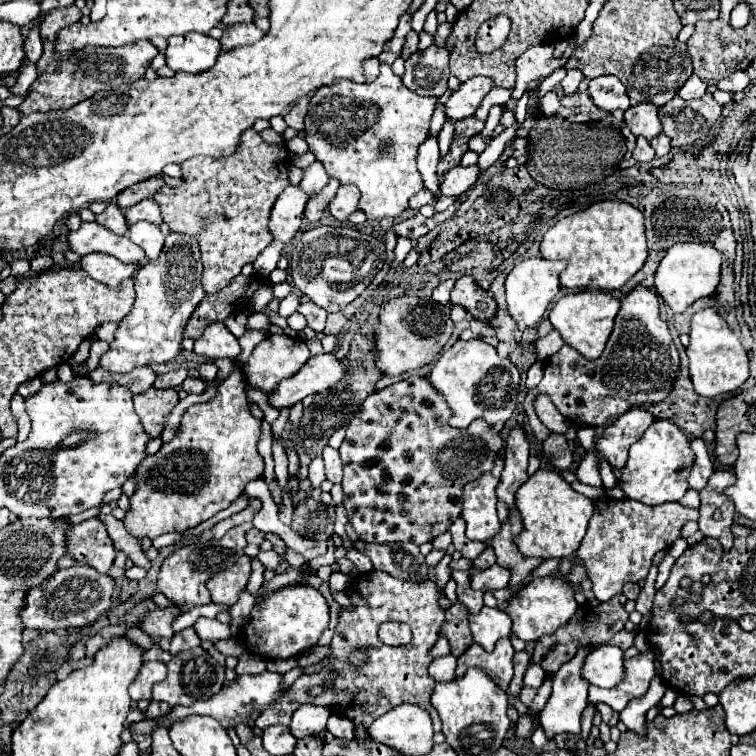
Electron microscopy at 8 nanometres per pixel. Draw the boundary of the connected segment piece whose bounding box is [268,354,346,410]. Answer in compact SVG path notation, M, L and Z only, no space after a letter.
M334 354L312 356L306 366L298 370L296 376L288 376L278 384L274 394L268 396L272 408L290 408L308 394L318 394L334 386L346 372L346 362L336 360Z

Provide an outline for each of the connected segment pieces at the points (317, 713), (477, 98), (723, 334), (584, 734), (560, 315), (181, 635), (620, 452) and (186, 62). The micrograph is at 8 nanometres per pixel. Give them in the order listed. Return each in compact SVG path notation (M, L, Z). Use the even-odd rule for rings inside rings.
M304 704L300 706L290 722L290 732L296 738L306 738L306 736L318 736L320 732L326 730L326 720L330 716L330 710L324 706L314 706L314 704Z
M476 76L476 78L462 82L460 90L450 94L450 100L446 100L446 104L444 104L446 118L462 120L462 118L472 116L476 112L476 108L480 106L482 98L490 90L492 90L492 80L488 80L484 76Z
M704 308L694 314L692 330L690 330L690 346L686 348L686 352L690 358L690 378L692 378L694 390L700 396L712 398L718 394L734 392L750 376L746 348L714 308Z
M588 704L588 708L584 710L581 717L580 737L582 740L586 740L586 738L588 738L588 734L590 734L590 728L592 728L592 722L595 713L596 713L595 706L592 704Z
M586 290L586 292L568 294L568 296L560 298L550 312L550 322L560 332L560 336L564 338L564 342L568 346L582 352L588 360L596 360L602 354L602 350L610 338L618 310L620 310L618 298L614 298L602 290Z
M184 628L182 632L176 632L172 642L170 642L170 654L176 656L178 652L184 652L184 650L190 650L190 648L196 648L200 646L200 638L196 634L194 628Z
M630 408L630 412L624 412L618 420L604 428L602 436L596 440L596 448L614 468L622 470L628 460L628 448L648 430L652 422L654 416L648 410Z
M190 32L186 36L172 36L164 54L168 68L200 74L216 64L216 58L220 54L220 42L210 36Z

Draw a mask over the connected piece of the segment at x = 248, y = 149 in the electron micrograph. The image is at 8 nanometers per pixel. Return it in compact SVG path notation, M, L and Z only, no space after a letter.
M246 130L242 134L242 144L238 146L236 154L230 158L190 158L182 166L182 184L172 188L164 184L154 192L154 200L158 202L162 210L164 222L170 226L172 232L182 232L196 236L202 252L202 264L204 264L204 292L206 294L216 294L224 286L232 282L242 270L244 264L252 264L256 256L272 242L270 230L268 230L268 220L270 220L270 210L276 202L276 198L282 194L282 190L290 184L288 180L288 170L290 170L290 154L284 144L270 144L262 140L262 136L256 130Z

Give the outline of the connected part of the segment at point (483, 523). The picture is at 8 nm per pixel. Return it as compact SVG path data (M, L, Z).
M496 458L494 468L484 472L478 480L464 486L464 510L462 518L466 520L466 536L476 542L488 542L494 534L500 532L500 520L496 516L496 486L504 460Z

